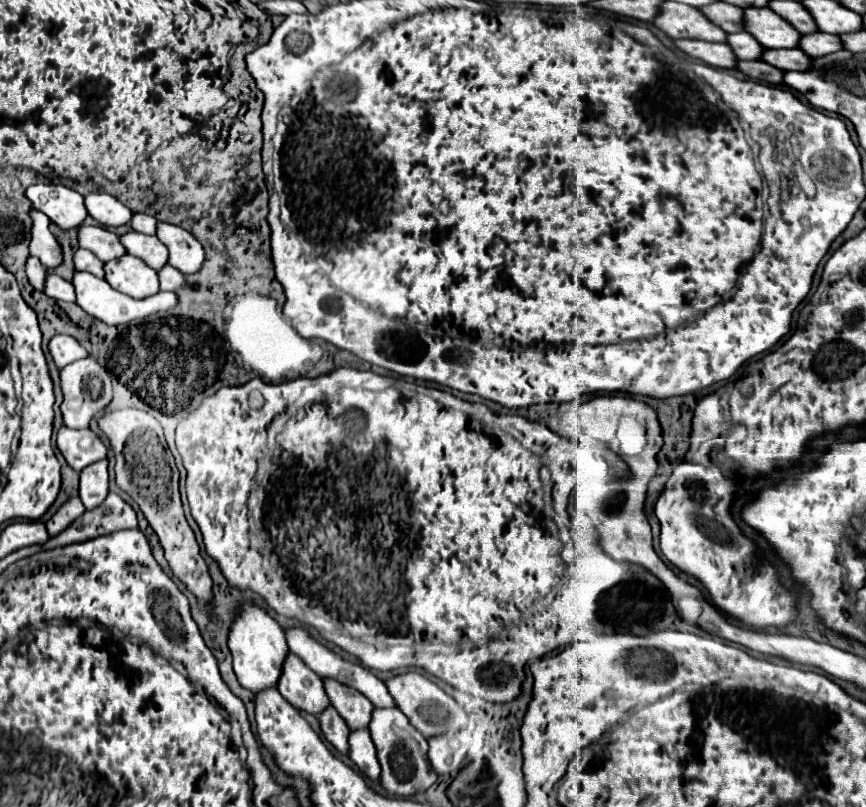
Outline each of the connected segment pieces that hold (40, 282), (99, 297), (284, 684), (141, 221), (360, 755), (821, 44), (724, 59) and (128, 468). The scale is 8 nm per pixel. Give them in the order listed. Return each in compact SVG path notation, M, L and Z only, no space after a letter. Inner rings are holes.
M28 258L26 260L26 276L30 280L30 286L34 286L36 290L42 290L44 286L44 278L46 278L46 268L42 266L42 262L38 258Z
M74 272L72 286L74 286L74 292L76 292L76 304L86 314L102 320L104 324L114 324L114 326L116 324L126 324L126 322L132 322L132 320L138 320L138 318L146 318L150 314L162 314L162 312L168 312L170 308L176 306L176 294L174 292L158 292L154 296L136 300L132 296L118 294L116 290L112 290L108 286L108 282L104 282L104 278L96 278L90 272Z
M288 652L280 680L276 684L280 694L298 710L306 710L310 714L318 714L330 702L324 694L322 680L316 672L312 672L296 654Z
M132 214L130 218L130 228L134 232L142 232L142 234L156 234L156 218L150 214Z
M366 728L350 730L348 736L348 758L356 762L356 766L372 780L378 780L380 776L380 764L376 758L376 748L370 740L370 734Z
M814 32L814 34L806 34L800 38L798 42L798 48L812 56L812 58L818 58L818 56L824 56L824 54L832 54L836 50L842 50L840 46L840 38L834 36L834 34L824 34L824 32Z
M674 40L674 46L678 50L682 50L684 54L702 60L704 64L712 66L712 68L724 68L730 70L734 68L736 60L732 58L732 50L728 50L728 44L712 44L712 42L704 42L704 40Z
M136 408L106 412L98 420L98 426L108 436L116 456L116 484L132 496L152 530L158 534L174 576L186 584L198 602L208 602L212 598L212 578L204 558L200 556L196 536L184 518L178 492L178 468L166 448L162 426L156 422L156 418Z

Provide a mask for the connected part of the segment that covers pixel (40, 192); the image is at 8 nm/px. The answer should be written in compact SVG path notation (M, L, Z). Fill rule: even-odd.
M36 184L28 186L24 194L30 200L32 208L44 212L50 222L54 222L62 230L78 228L88 216L84 210L84 198L66 186Z

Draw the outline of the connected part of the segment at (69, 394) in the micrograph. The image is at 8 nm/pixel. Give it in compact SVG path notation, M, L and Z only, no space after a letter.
M84 358L60 368L60 388L62 388L62 420L68 428L88 428L92 416L104 410L112 400L112 380L110 374L94 360Z

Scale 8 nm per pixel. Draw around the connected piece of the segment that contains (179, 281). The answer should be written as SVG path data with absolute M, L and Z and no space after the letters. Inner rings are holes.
M162 266L158 270L158 280L160 280L160 290L178 290L184 286L184 274L172 266Z

